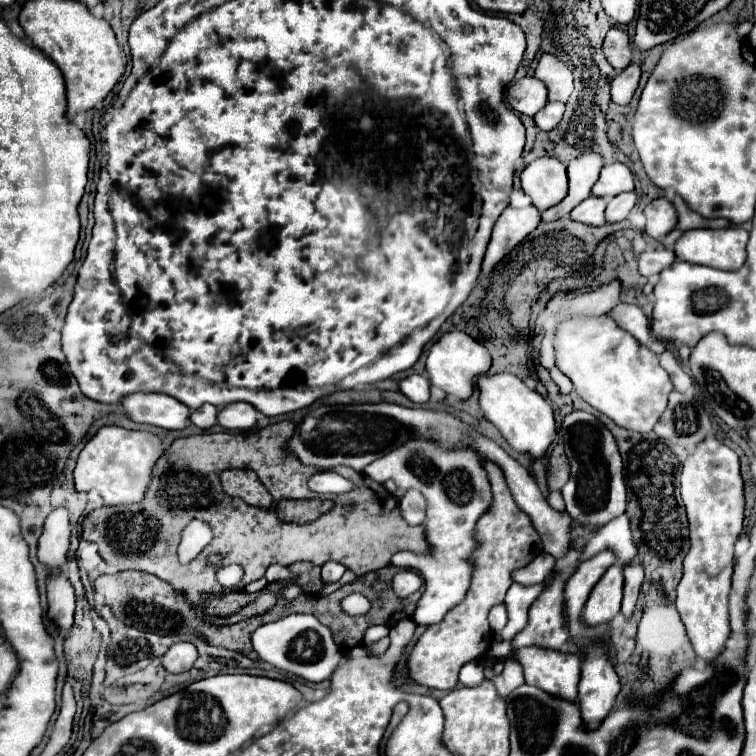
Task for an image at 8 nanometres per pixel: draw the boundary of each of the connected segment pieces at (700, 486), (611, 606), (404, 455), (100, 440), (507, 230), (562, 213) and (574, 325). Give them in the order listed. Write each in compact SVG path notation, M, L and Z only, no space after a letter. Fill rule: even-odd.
M716 435L698 443L696 451L684 461L682 499L690 525L690 551L684 559L684 577L678 585L676 607L694 645L696 657L706 665L714 663L730 637L728 593L734 569L734 541L742 531L744 495L738 455Z
M612 565L594 585L586 601L586 607L582 611L582 619L588 627L610 623L618 615L622 601L622 587L624 587L622 581L624 581L622 567Z
M412 439L406 445L390 451L382 459L370 463L364 473L378 483L384 483L388 479L396 481L396 495L406 493L408 487L416 487L426 497L428 509L424 527L432 553L416 555L412 551L402 551L392 557L390 565L414 569L426 583L426 591L422 593L412 617L414 623L426 627L440 623L444 615L466 597L472 579L472 563L468 563L468 559L478 545L474 529L478 519L492 505L492 491L482 463L472 451L446 451L432 441Z
M102 427L80 451L74 483L78 491L96 489L104 505L128 505L138 503L148 485L152 483L152 471L156 461L164 455L160 439L148 431L128 431L122 427Z
M534 205L526 209L506 207L494 225L480 277L486 277L498 261L502 261L530 231L538 227L538 223L540 223L540 211Z
M584 153L572 159L568 163L568 179L570 179L568 195L558 205L544 211L542 221L566 217L580 201L584 201L590 195L594 183L598 181L602 167L604 167L604 157L600 153Z
M604 313L600 317L570 317L556 325L554 335L556 367L574 383L576 393L630 431L648 433L660 419L674 389L668 373L658 361L658 355L646 345L640 345L632 335L616 325Z

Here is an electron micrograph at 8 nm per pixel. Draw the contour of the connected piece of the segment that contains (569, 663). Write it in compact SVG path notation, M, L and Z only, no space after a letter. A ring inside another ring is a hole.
M524 647L516 651L514 657L520 657L528 685L540 687L554 697L576 701L576 687L580 681L580 661L576 655L540 647Z

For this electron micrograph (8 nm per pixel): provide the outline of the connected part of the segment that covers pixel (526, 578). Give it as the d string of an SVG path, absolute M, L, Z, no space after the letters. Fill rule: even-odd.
M540 553L528 567L516 571L514 581L522 583L522 585L534 585L534 583L542 583L546 577L552 575L554 571L554 563L556 559L548 553Z

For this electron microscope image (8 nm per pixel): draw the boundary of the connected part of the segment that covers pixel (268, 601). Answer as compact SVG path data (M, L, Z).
M261 593L251 602L249 605L246 605L244 609L240 609L236 615L232 615L229 617L230 623L228 623L228 619L224 619L226 617L222 617L220 621L215 621L215 617L211 616L211 624L217 625L216 623L222 623L222 625L230 625L238 623L238 621L244 621L244 619L250 619L252 615L260 615L260 613L266 613L270 608L272 608L276 603L276 595L274 593Z

